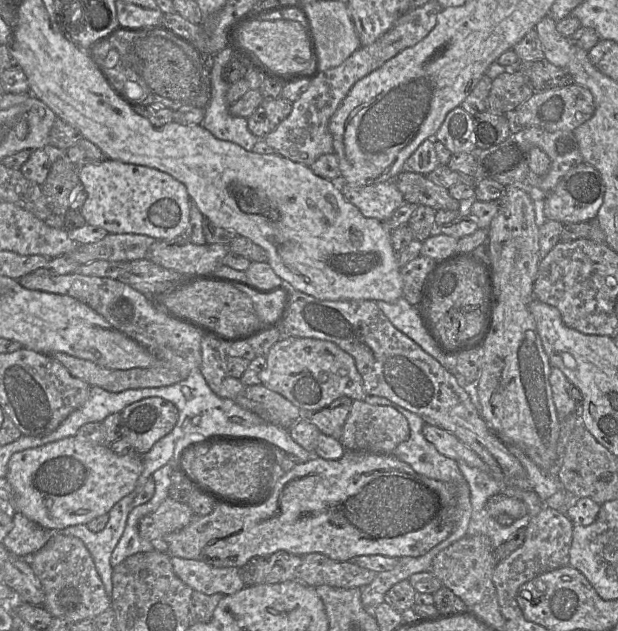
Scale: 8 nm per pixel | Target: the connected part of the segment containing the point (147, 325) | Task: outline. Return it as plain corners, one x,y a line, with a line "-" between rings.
30,273
19,278
18,283
28,290
67,295
77,299
102,316
115,329
136,341
155,358
155,362
149,368
113,370
63,352
50,354
50,357
62,364
72,376
91,387
97,386
108,392
118,393
128,389
170,386
185,380
192,370
200,368
203,334
191,325
155,311
145,295
118,279
77,273
58,276
35,276

